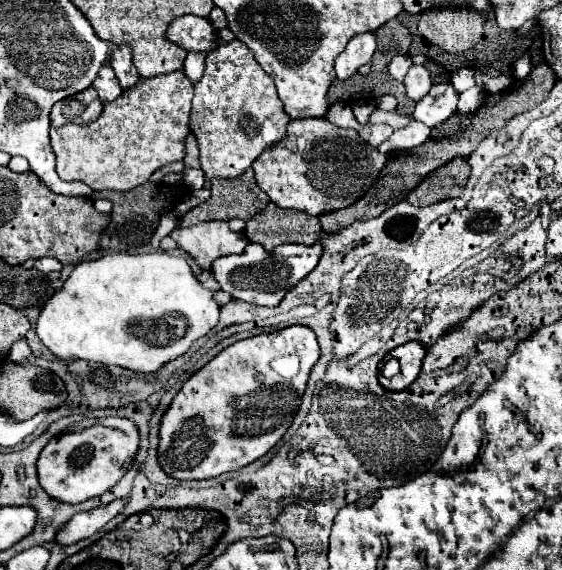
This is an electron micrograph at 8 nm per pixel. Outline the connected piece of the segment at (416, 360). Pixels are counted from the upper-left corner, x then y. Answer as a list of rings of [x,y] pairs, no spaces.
[[[404,343],[396,349],[392,349],[388,353],[388,357],[396,357],[398,363],[400,363],[400,373],[390,377],[390,379],[384,379],[380,375],[380,383],[386,391],[404,391],[420,373],[420,365],[422,365],[422,357],[424,357],[424,347],[420,343]]]

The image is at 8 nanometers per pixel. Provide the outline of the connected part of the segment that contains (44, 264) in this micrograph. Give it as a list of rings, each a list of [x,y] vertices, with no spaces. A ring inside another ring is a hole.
[[[44,257],[44,259],[36,261],[34,267],[36,267],[38,271],[42,271],[42,273],[52,273],[52,271],[60,271],[60,269],[62,269],[62,263],[56,261],[56,259],[52,259],[52,257]]]

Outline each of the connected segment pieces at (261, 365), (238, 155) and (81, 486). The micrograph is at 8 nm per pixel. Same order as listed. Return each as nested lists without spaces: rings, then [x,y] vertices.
[[[292,325],[278,333],[264,333],[242,339],[220,351],[182,385],[160,421],[158,463],[162,471],[176,481],[202,481],[222,473],[238,471],[260,459],[282,439],[282,435],[292,425],[292,417],[302,403],[300,397],[306,389],[310,369],[318,357],[320,347],[316,335],[310,327],[304,325]]]
[[[234,39],[232,43],[222,43],[206,57],[206,69],[202,79],[194,87],[192,113],[190,113],[190,129],[198,139],[200,147],[200,163],[206,179],[236,179],[240,177],[256,157],[270,145],[278,143],[286,135],[286,125],[290,117],[280,103],[276,87],[266,71],[256,63],[252,51]]]
[[[104,417],[104,419],[84,419],[72,427],[70,433],[56,435],[48,441],[44,451],[36,461],[36,471],[40,487],[62,503],[82,503],[86,499],[98,497],[118,483],[118,479],[132,467],[134,455],[138,451],[138,431],[130,419],[124,417]]]

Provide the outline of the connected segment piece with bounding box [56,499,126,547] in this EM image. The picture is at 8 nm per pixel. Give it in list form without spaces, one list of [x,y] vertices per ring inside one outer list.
[[[120,499],[120,501],[112,501],[108,505],[102,505],[102,507],[96,507],[92,511],[84,511],[84,513],[76,513],[68,523],[66,527],[60,527],[60,531],[56,533],[56,543],[68,547],[68,545],[74,545],[82,539],[88,539],[92,537],[94,533],[98,533],[108,521],[112,521],[116,515],[122,513],[126,505],[126,499]]]

